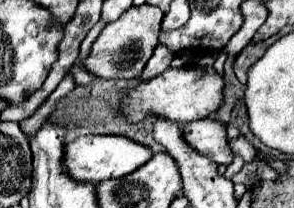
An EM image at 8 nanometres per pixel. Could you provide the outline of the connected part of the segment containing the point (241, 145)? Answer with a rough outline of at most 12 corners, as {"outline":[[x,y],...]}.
{"outline":[[245,135],[231,139],[233,153],[251,161],[257,153]]}

